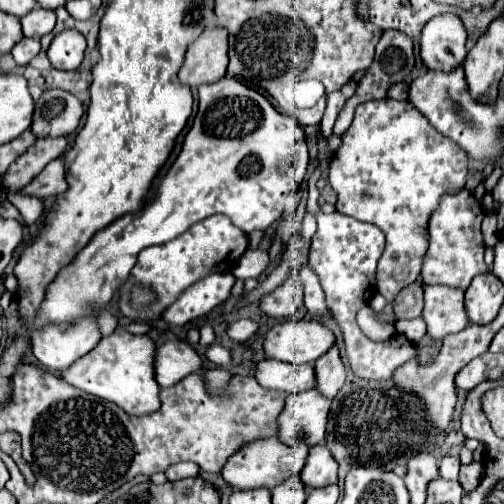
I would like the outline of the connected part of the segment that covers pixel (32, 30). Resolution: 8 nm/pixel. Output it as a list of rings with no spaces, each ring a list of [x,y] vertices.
[[[36,7],[30,13],[26,13],[20,21],[22,21],[22,31],[26,37],[42,37],[54,29],[56,13],[44,7]]]

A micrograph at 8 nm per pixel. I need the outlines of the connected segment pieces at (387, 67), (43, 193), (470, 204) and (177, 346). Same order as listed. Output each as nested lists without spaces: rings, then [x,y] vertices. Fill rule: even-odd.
[[[384,31],[380,43],[376,45],[376,57],[374,57],[374,63],[370,65],[368,69],[368,75],[358,83],[358,89],[354,93],[354,97],[348,99],[346,107],[340,111],[338,119],[336,119],[336,125],[334,125],[334,133],[336,137],[340,137],[348,127],[350,127],[350,121],[352,121],[352,115],[354,115],[354,109],[356,105],[360,103],[366,103],[366,101],[372,101],[372,99],[384,99],[388,89],[400,81],[404,81],[406,75],[410,75],[410,71],[414,69],[414,49],[412,49],[412,39],[402,33],[402,31]]]
[[[58,157],[48,167],[44,167],[42,173],[36,175],[24,189],[26,195],[34,195],[40,199],[48,199],[64,191],[68,191],[68,183],[66,183],[66,169],[62,157]]]
[[[460,189],[454,195],[444,195],[438,203],[438,209],[430,215],[428,221],[428,251],[422,257],[424,265],[420,271],[420,279],[424,285],[446,285],[452,289],[466,291],[472,277],[486,273],[488,267],[484,263],[484,241],[480,233],[480,223],[484,219],[484,209],[478,199]]]
[[[166,339],[156,349],[156,359],[154,359],[156,381],[160,387],[176,385],[188,373],[194,373],[196,369],[200,369],[200,363],[202,361],[198,353],[186,341]]]

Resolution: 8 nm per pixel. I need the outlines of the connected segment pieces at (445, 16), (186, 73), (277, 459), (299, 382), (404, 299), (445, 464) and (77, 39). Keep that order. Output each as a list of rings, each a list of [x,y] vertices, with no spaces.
[[[442,13],[430,19],[420,37],[420,57],[428,69],[450,71],[466,57],[466,27],[454,13]]]
[[[206,29],[186,53],[186,61],[178,73],[188,87],[200,87],[220,81],[228,67],[228,35],[224,29]]]
[[[272,435],[268,439],[250,441],[250,443],[242,445],[226,461],[226,465],[222,469],[222,477],[234,489],[256,489],[256,487],[274,489],[276,485],[280,485],[282,481],[290,479],[292,475],[300,475],[302,469],[304,469],[306,457],[308,457],[308,447],[306,445],[302,445],[302,447],[290,447],[278,435]]]
[[[264,359],[256,367],[256,379],[268,389],[280,389],[286,393],[302,393],[316,387],[314,367],[292,365],[278,359]]]
[[[420,281],[408,285],[408,289],[402,289],[400,295],[394,299],[394,311],[398,319],[416,319],[420,317],[422,307],[424,307],[424,299],[422,299]]]
[[[442,457],[440,459],[440,477],[442,479],[458,479],[458,467],[460,467],[458,457]]]
[[[64,29],[58,35],[54,35],[46,53],[54,69],[72,71],[78,69],[78,65],[82,63],[84,51],[86,51],[84,35],[76,29]]]

